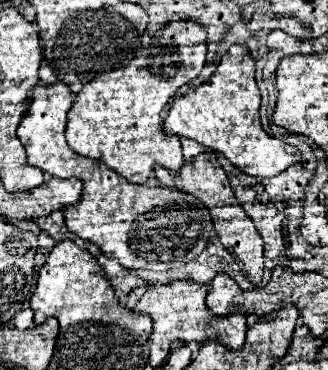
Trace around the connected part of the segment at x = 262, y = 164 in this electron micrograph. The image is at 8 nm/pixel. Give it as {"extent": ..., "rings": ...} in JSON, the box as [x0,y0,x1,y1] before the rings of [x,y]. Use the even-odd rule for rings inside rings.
{"extent":[164,44,300,176],"rings":[[[234,44],[224,54],[216,72],[198,88],[174,98],[164,130],[168,134],[192,138],[216,152],[222,152],[236,168],[250,176],[276,176],[300,160],[296,146],[268,136],[260,126],[260,90],[254,80],[254,60],[246,46]]]}

